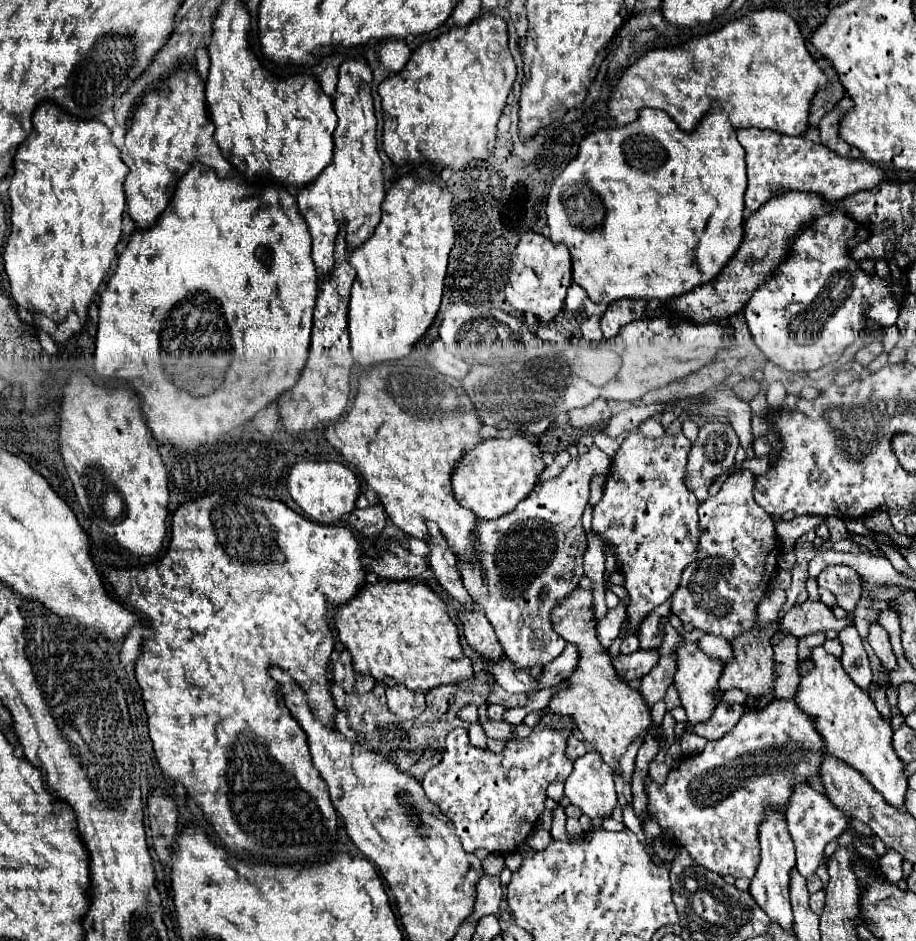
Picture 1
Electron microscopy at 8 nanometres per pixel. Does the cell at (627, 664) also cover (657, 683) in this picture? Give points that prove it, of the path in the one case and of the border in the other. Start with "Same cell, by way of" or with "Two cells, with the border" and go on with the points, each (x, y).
Two cells, with the border (640, 680), (643, 675), (646, 675), (653, 667), (657, 666), (660, 658)

